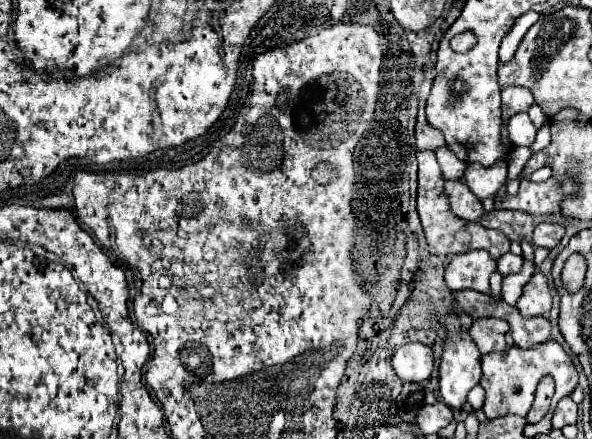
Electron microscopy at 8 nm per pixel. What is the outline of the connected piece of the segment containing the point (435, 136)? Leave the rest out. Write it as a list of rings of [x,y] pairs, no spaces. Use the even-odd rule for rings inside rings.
[[[426,97],[420,99],[420,107],[418,107],[418,123],[416,123],[416,149],[418,151],[431,150],[435,151],[438,147],[445,146],[444,133],[440,129],[434,129],[424,113],[424,105],[426,105]]]

